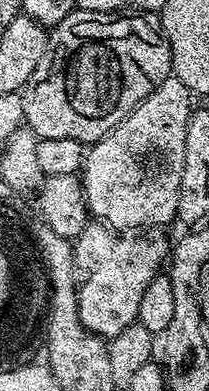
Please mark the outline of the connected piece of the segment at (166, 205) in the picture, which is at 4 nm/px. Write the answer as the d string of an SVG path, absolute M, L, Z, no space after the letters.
M174 77L170 79L166 79L165 81L161 81L161 85L157 85L157 89L153 89L153 93L149 93L149 97L145 97L145 101L141 101L138 105L135 106L133 109L133 113L129 113L129 117L125 117L121 120L120 123L117 124L117 126L112 129L111 132L108 133L108 135L105 136L104 139L99 140L98 143L94 144L86 152L84 161L83 161L83 169L81 172L81 178L83 180L83 195L87 198L87 210L90 212L92 216L96 220L102 221L106 226L114 229L116 232L119 233L143 233L146 232L148 229L155 229L151 227L163 227L166 225L166 223L175 223L177 216L179 214L179 198L181 197L181 172L185 170L185 133L189 133L189 121L191 120L191 113L193 110L193 104L191 104L191 99L193 100L193 93L191 90L186 87L180 79L176 79Z

